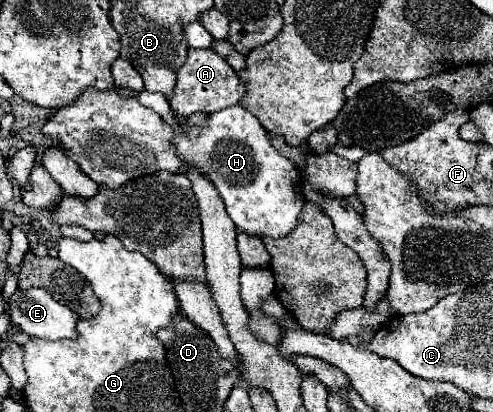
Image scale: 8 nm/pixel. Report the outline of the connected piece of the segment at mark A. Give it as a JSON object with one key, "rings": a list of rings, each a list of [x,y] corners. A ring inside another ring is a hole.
{"rings":[[[189,49],[187,61],[177,71],[175,91],[167,101],[175,115],[189,117],[193,113],[211,115],[225,107],[237,105],[241,95],[245,95],[245,85],[221,55],[217,55],[213,49]]]}

